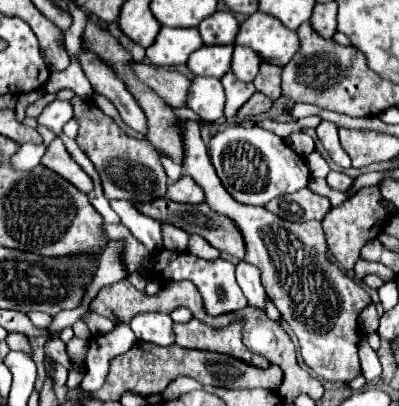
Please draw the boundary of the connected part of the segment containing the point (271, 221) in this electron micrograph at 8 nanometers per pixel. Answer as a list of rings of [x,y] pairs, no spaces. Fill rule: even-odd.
[[[182,120],[182,174],[190,176],[202,190],[204,202],[210,210],[228,216],[240,230],[246,256],[244,260],[258,266],[262,272],[262,284],[268,296],[274,300],[276,308],[284,320],[292,326],[294,334],[300,340],[300,352],[304,362],[312,372],[334,384],[348,384],[362,374],[358,362],[358,340],[360,326],[356,322],[360,310],[370,304],[368,292],[342,274],[326,258],[326,238],[322,224],[312,220],[304,224],[286,222],[262,206],[246,206],[236,202],[222,182],[216,176],[214,166],[210,164],[206,144],[200,136],[200,126],[194,120]]]

